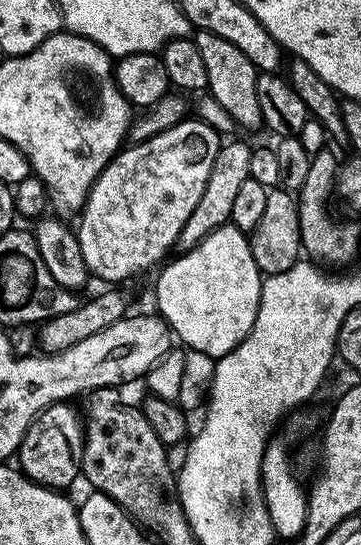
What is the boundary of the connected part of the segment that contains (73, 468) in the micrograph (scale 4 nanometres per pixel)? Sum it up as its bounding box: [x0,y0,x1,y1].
[18,403,84,491]

